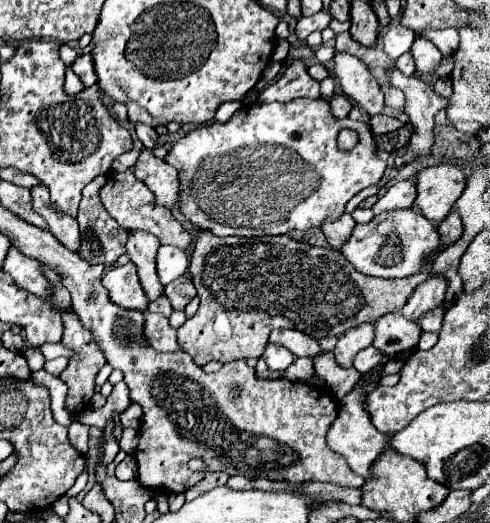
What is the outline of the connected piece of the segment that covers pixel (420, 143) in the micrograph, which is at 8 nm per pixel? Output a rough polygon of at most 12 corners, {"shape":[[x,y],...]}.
{"shape":[[386,69],[406,95],[414,158],[430,155],[434,113],[448,107],[430,85]]}

